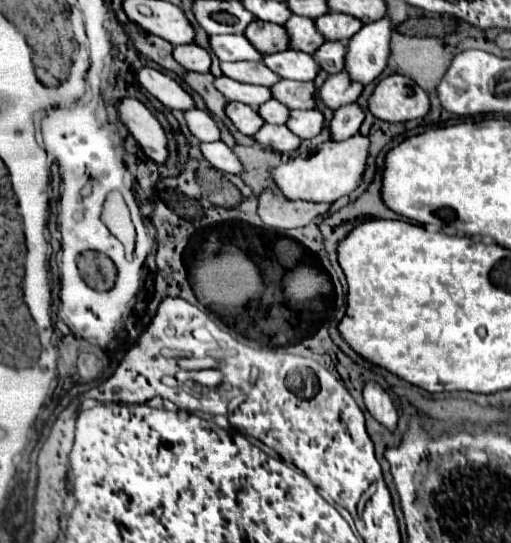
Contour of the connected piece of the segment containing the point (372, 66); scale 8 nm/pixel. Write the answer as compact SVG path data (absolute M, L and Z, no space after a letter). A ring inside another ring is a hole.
M383 17L375 23L363 25L347 43L347 61L345 71L351 81L371 83L387 67L389 39L393 23L389 17Z

